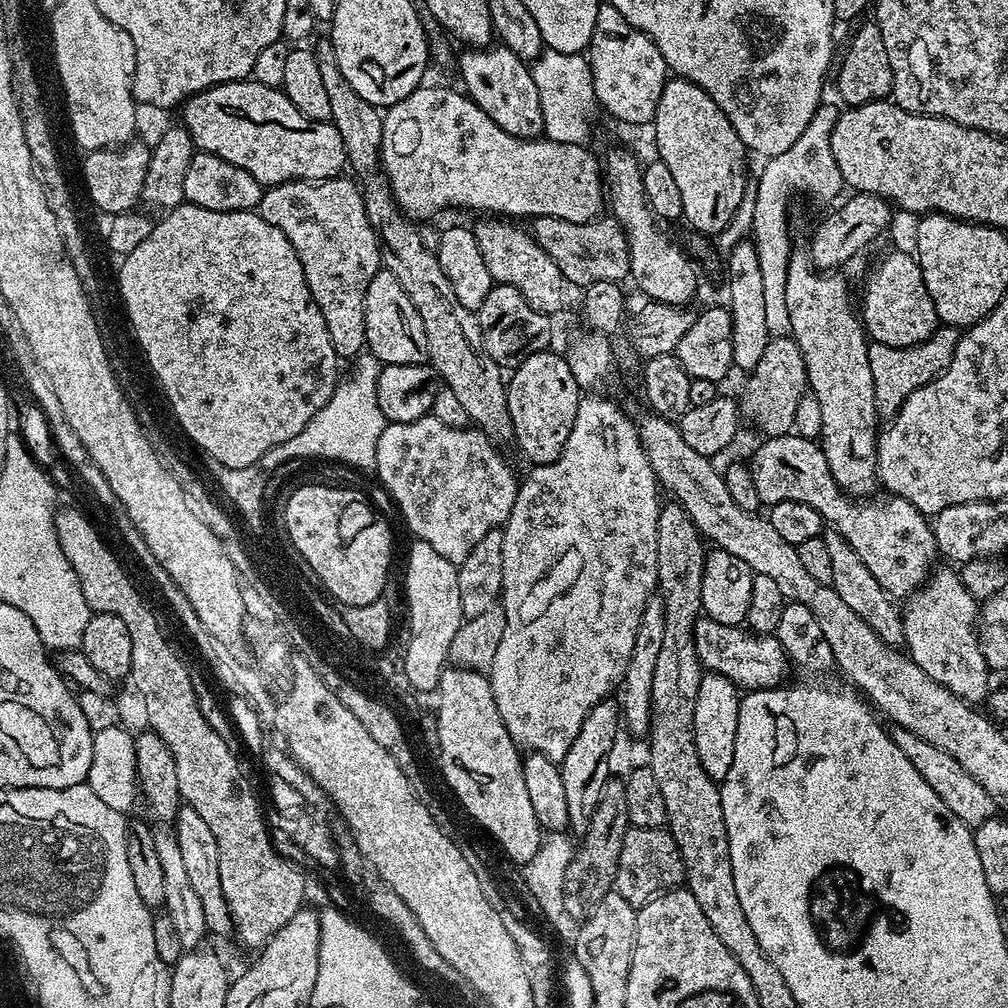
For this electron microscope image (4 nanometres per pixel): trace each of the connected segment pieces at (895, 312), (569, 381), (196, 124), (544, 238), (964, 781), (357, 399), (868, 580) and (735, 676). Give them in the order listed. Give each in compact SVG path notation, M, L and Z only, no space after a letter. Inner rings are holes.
M888 252L881 258L876 272L870 273L868 281L864 284L864 301L861 302L860 308L865 333L877 344L902 346L903 348L914 346L930 338L936 333L938 327L934 302L930 298L930 290L926 290L920 264L916 261L915 255L909 253L907 256L904 252Z
M552 351L530 354L506 380L514 444L532 466L549 464L562 454L582 399L580 383L570 374L567 359Z
M255 78L236 80L233 84L216 84L213 88L207 88L204 92L199 92L196 96L189 96L182 105L182 111L184 111L182 127L190 134L193 145L195 145L199 151L214 154L218 158L222 158L226 162L230 162L234 166L246 170L261 186L287 184L289 180L307 180L309 182L331 180L339 173L336 171L338 171L340 167L342 169L345 167L346 157L344 155L344 147L342 146L342 134L338 134L338 130L331 122L306 118L306 114L302 114L302 110L298 110L298 106L294 106L294 102L290 102L290 98L283 90L262 85L258 83Z
M538 216L531 221L532 237L550 254L554 266L563 274L569 285L577 284L580 290L594 282L623 281L629 275L628 239L624 227L615 218L597 218L586 222L566 222L562 218Z
M893 727L890 735L898 750L902 750L906 758L910 758L910 766L914 766L914 770L918 770L922 778L926 778L926 786L930 786L930 790L934 790L934 794L938 794L938 798L942 798L942 802L946 802L946 806L950 806L950 810L954 810L954 814L962 818L962 822L975 826L983 820L993 819L994 801L991 794L965 768L958 766L958 762L950 758L946 750L938 750L938 746L927 744L925 740L918 738L918 734L905 728Z
M361 354L355 357L353 364L356 365L352 368L352 376L346 377L345 380L343 377L337 383L330 402L326 402L326 406L322 406L322 410L318 410L318 414L314 414L314 418L310 418L310 422L306 422L306 426L298 430L294 438L290 438L290 442L282 442L282 446L274 446L274 450L266 450L266 454L260 459L260 468L272 470L279 464L286 463L287 460L300 460L303 456L321 456L324 460L341 460L342 463L353 464L356 468L375 469L378 438L386 423L382 410L378 406L376 390L382 365L378 357L371 354Z
M828 530L823 533L823 538L826 542L826 551L830 553L832 589L836 591L838 598L842 598L842 602L846 602L846 606L850 606L850 610L854 610L854 614L858 614L858 618L862 618L862 622L866 622L866 626L874 630L874 634L881 642L893 646L903 645L904 617L901 609L892 605L895 604L893 597L884 591L883 586L874 578L874 574L866 570L866 562L858 558L858 554L842 534Z
M701 618L696 622L696 653L708 672L717 672L732 681L740 690L775 688L785 683L790 657L774 634L753 634L743 627L722 626ZM744 631L744 632L743 632Z

